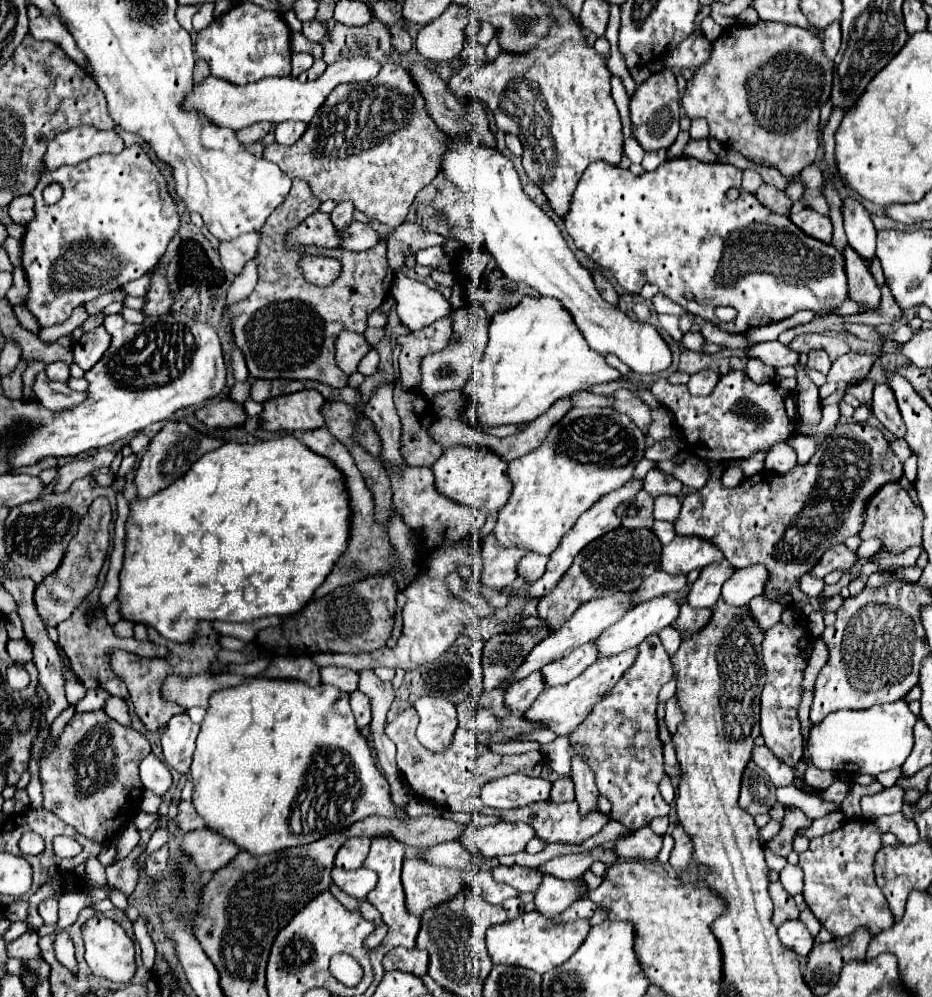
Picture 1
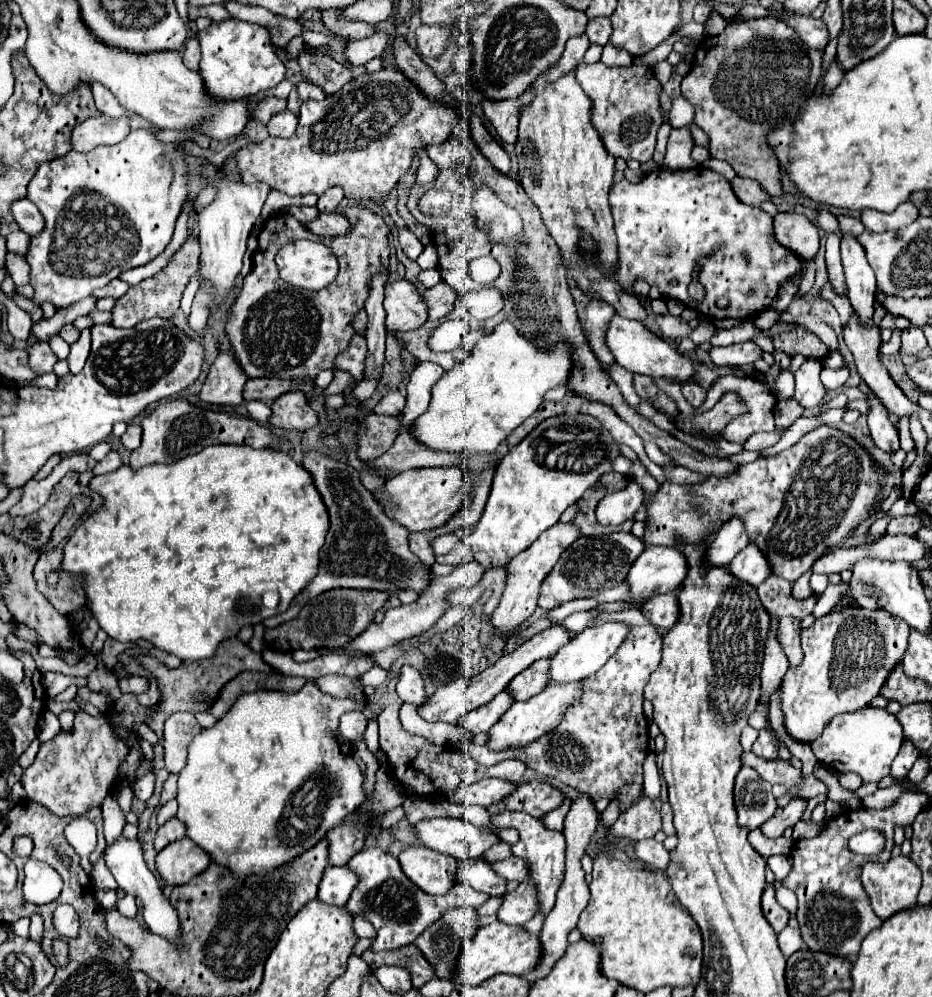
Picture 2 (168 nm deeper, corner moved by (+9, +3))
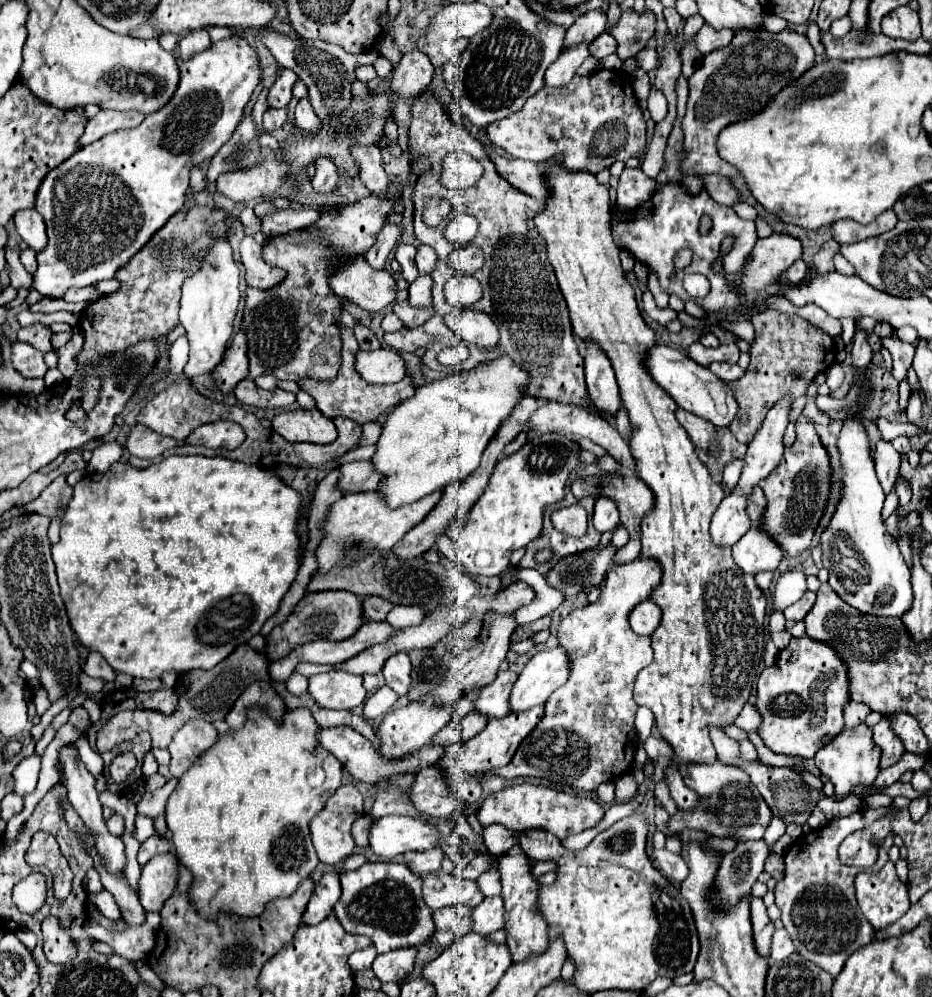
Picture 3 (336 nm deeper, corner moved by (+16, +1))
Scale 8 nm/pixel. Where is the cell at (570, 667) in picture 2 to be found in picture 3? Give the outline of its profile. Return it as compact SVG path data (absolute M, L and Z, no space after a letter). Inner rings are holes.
M560 646L536 652L514 684L510 696L512 712L524 712L536 704L544 704L568 680L568 666L572 666L572 658Z

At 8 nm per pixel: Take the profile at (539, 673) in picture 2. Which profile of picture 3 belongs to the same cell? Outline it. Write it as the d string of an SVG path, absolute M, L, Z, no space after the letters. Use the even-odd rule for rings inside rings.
M512 670L500 672L494 682L490 682L476 700L476 710L486 714L488 718L500 718L508 714L508 694L512 694L512 686L516 684L518 674Z

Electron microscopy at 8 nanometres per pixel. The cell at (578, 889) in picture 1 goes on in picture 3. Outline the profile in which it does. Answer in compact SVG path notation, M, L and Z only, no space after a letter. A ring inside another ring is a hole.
M500 896L496 898L484 898L480 906L474 908L474 932L478 934L492 934L496 930L504 928L504 900Z

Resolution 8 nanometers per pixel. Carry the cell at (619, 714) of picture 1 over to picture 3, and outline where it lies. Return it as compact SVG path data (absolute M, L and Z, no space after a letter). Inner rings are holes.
M636 558L626 562L624 566L614 566L606 584L602 586L602 594L594 604L588 604L580 610L570 612L560 628L558 640L572 654L572 674L564 686L560 686L546 702L546 714L536 726L536 730L520 744L512 762L500 770L498 776L516 778L516 776L538 776L538 778L554 778L554 782L562 782L572 790L594 792L602 782L616 780L622 774L632 770L634 750L638 748L638 732L634 728L636 702L632 698L632 688L636 674L652 662L650 636L634 634L628 626L628 614L632 608L650 598L652 590L660 584L660 564L652 562L652 558Z

